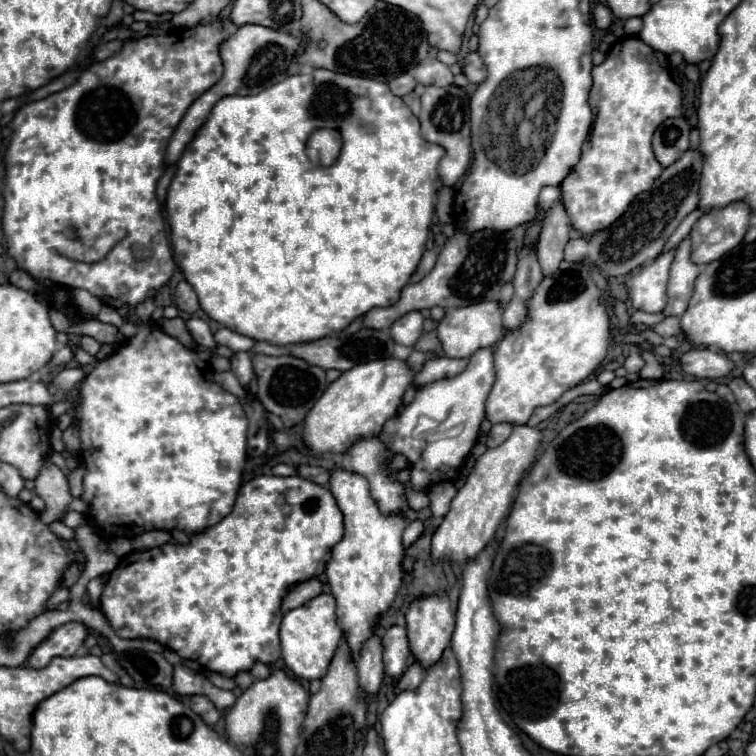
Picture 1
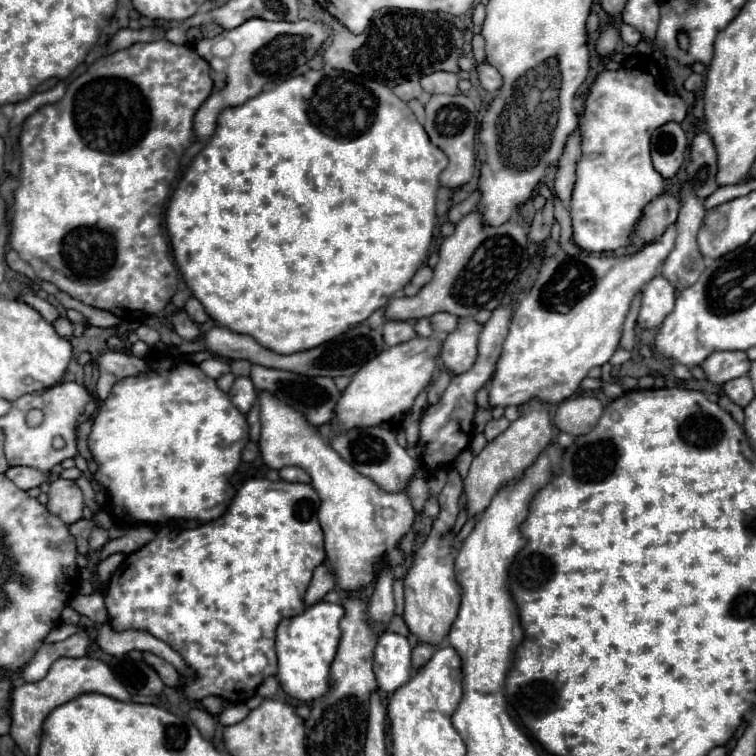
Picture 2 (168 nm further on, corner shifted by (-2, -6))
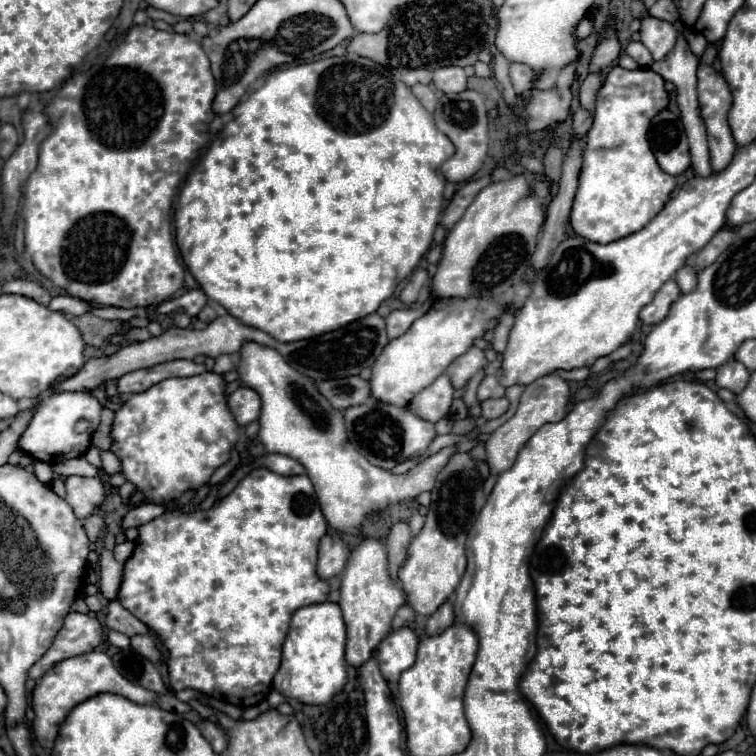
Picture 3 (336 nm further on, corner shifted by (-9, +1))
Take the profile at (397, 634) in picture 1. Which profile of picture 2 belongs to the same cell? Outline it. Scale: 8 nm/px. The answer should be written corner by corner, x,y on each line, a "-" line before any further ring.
386,631
380,635
374,651
374,675
380,691
392,693
412,675
410,641
404,635

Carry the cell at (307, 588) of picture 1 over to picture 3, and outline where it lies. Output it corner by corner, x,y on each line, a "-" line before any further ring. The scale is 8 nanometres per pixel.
337,534
323,536
319,544
319,564
317,564
317,576
323,580
329,580
333,576
341,574
341,568
345,568
347,560
347,546

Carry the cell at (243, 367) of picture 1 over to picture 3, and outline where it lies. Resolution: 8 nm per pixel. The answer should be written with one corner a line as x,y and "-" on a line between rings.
239,386
231,396
229,396
229,408
235,414
237,422
241,426
247,426
249,422
259,418
261,412
261,398
253,388

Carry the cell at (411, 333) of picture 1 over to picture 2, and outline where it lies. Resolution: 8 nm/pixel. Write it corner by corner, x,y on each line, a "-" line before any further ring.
386,321
382,333
384,333
384,343
388,347
394,347
398,343
404,343
406,339
416,337
416,331
408,321

